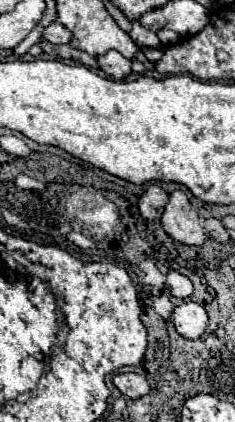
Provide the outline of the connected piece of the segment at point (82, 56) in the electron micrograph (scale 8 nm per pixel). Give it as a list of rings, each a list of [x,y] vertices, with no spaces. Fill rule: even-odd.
[[[40,42],[40,48],[46,52],[46,54],[52,54],[56,58],[66,58],[66,60],[76,60],[76,62],[82,62],[84,66],[88,68],[98,68],[96,64],[96,58],[88,56],[86,52],[70,46],[70,44],[52,44],[52,42]]]

